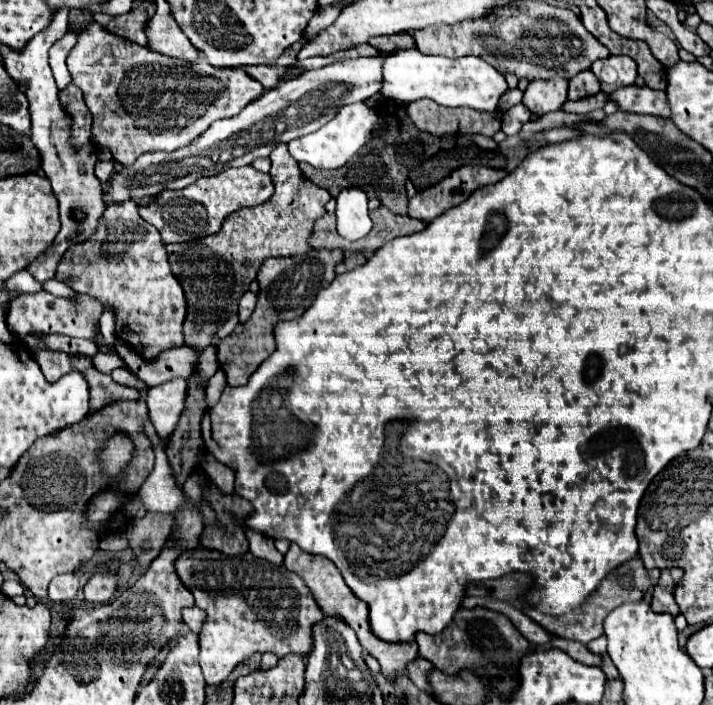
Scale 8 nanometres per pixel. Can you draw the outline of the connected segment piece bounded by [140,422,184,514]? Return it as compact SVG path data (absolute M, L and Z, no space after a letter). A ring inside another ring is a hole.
M150 422L146 424L146 432L156 450L156 464L154 464L154 470L148 476L148 480L142 484L140 496L142 496L142 502L146 504L148 512L172 514L176 508L182 508L184 492L174 482L166 450L162 450L160 442L154 438L154 428Z

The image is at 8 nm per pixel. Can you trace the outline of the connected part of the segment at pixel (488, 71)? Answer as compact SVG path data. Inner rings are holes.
M418 48L394 50L384 58L382 66L382 96L398 102L430 98L438 104L472 106L476 110L496 110L500 96L508 90L506 78L490 64L476 56L458 60L446 56L426 56Z

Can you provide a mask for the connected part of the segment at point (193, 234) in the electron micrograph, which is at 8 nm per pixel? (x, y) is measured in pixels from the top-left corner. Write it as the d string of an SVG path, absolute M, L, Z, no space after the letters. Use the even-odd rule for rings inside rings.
M252 166L228 168L216 176L206 176L186 186L184 190L162 190L150 204L140 206L140 216L158 228L164 244L192 242L216 234L222 222L236 210L264 204L274 194L270 174L258 172Z

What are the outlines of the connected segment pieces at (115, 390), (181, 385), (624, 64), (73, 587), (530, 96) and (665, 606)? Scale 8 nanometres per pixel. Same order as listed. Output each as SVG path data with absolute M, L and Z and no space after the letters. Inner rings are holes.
M68 354L68 356L74 356L74 360L76 360L74 370L82 372L88 378L88 384L90 384L90 390L92 390L90 414L102 410L102 406L112 404L116 400L138 400L140 398L140 392L136 388L122 386L122 384L114 382L110 376L100 374L92 366L92 360L88 356L84 356L84 354Z
M170 380L166 384L160 384L160 386L154 386L148 390L146 404L150 410L150 420L156 428L156 434L160 438L162 446L166 446L168 438L172 436L172 432L180 420L180 414L184 410L186 390L188 390L186 380ZM174 410L180 410L180 414L174 416Z
M610 56L610 58L606 58L606 60L598 60L598 62L592 64L590 70L592 70L592 72L596 74L596 78L600 80L600 86L602 86L602 92L604 92L604 94L612 94L614 90L618 90L618 88L622 88L622 86L632 86L634 80L636 80L636 76L638 76L634 60L630 60L630 58L626 58L626 56ZM604 68L614 68L614 72L616 72L616 80L614 80L614 82L606 82L606 80L602 78L602 70L604 70Z
M76 574L56 576L50 582L48 598L52 602L56 602L56 604L66 604L66 602L70 602L78 594L78 588L80 588L80 582L78 582L78 576Z
M558 78L558 80L536 80L530 82L522 104L534 114L534 116L544 116L548 112L560 110L562 104L568 100L566 98L568 92L568 80L566 78Z
M662 570L660 582L654 586L654 594L652 594L652 610L654 612L668 612L672 616L678 616L678 604L674 602L674 588L678 584L680 576L672 570Z

